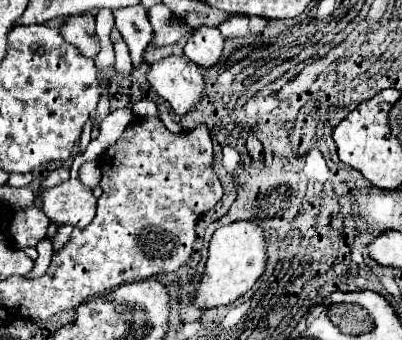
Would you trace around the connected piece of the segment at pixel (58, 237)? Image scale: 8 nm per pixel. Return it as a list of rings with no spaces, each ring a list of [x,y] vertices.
[[[69,224],[59,226],[57,234],[51,238],[51,240],[53,240],[53,246],[55,246],[55,252],[57,252],[57,248],[65,246],[65,242],[67,242],[67,240],[69,240],[69,236],[71,236],[71,230],[73,230],[73,226],[69,226]]]

